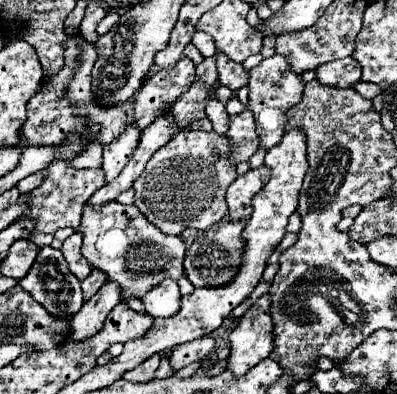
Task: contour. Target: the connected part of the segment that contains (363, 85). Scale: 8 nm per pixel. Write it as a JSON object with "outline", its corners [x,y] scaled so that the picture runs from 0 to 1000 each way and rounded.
{"outline":[[[904,208],[899,218],[889,218],[914,249],[929,249],[929,254],[940,254],[950,239],[960,239],[960,223],[950,218],[950,213],[929,213],[929,208]]]}

